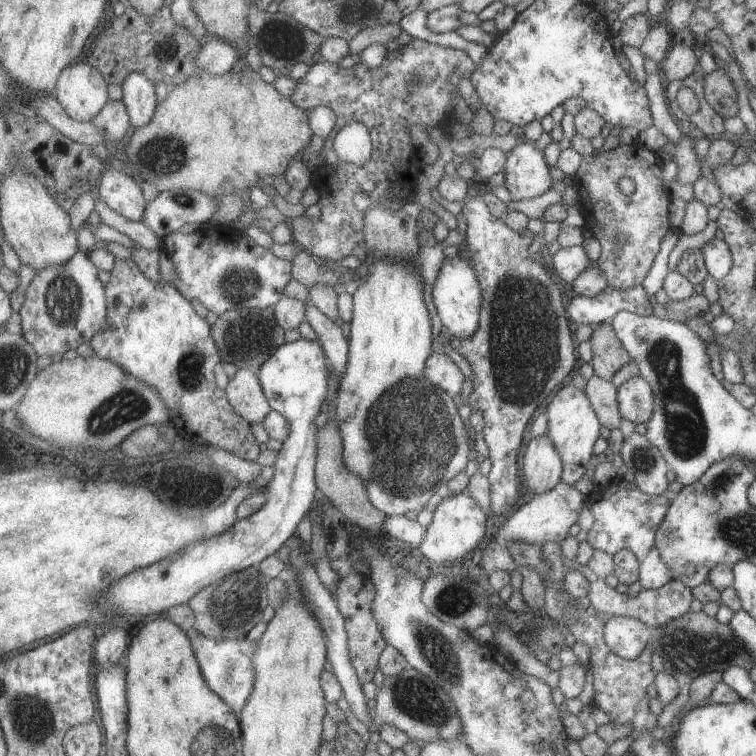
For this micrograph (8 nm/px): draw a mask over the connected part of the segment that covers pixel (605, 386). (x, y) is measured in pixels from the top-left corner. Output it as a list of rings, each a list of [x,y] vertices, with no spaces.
[[[593,375],[586,380],[583,391],[600,426],[605,426],[609,430],[618,428],[622,418],[617,408],[616,388],[610,381]]]

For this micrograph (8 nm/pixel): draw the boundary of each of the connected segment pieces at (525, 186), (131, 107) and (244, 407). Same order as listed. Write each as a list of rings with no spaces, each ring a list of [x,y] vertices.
[[[521,137],[506,155],[502,168],[504,187],[513,201],[539,196],[551,188],[547,165],[544,153],[533,148],[533,142]]]
[[[143,73],[129,74],[123,86],[123,102],[128,108],[133,130],[149,124],[159,106],[157,89],[153,81]]]
[[[238,369],[226,393],[235,412],[251,424],[263,423],[272,411],[259,375],[253,369]]]

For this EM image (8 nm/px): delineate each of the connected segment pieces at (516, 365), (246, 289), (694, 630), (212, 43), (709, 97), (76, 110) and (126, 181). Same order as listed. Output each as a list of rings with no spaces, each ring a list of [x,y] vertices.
[[[484,197],[467,201],[463,208],[463,216],[467,220],[467,233],[465,242],[469,262],[478,274],[484,303],[481,311],[480,325],[477,332],[468,339],[453,336],[452,347],[463,355],[470,364],[473,372],[473,388],[467,393],[467,402],[472,410],[479,410],[483,416],[483,438],[488,446],[488,459],[490,471],[488,472],[490,484],[490,510],[493,514],[511,510],[509,506],[519,502],[519,490],[523,492],[522,472],[517,468],[517,452],[521,444],[521,434],[533,414],[533,410],[543,402],[549,392],[557,384],[564,384],[573,368],[577,367],[573,350],[572,334],[569,319],[563,302],[557,280],[552,279],[551,270],[539,266],[539,263],[529,262],[529,244],[531,238],[528,234],[516,233],[500,219],[494,217]]]
[[[206,225],[192,233],[174,232],[161,240],[163,251],[171,258],[176,270],[176,279],[172,282],[187,300],[198,300],[207,311],[217,316],[227,311],[239,309],[274,308],[283,298],[283,292],[293,276],[294,261],[278,258],[263,245],[256,244],[254,240],[243,233],[231,228],[231,226]]]
[[[687,611],[685,614],[668,620],[666,623],[650,629],[651,652],[661,657],[663,671],[678,682],[677,696],[662,708],[661,716],[657,718],[659,726],[666,730],[672,729],[677,721],[679,710],[688,700],[688,688],[691,680],[703,673],[719,671],[722,673],[729,666],[740,666],[750,670],[753,662],[745,652],[744,646],[738,638],[732,635],[730,626],[716,621],[715,617],[709,617],[702,611]]]
[[[212,36],[203,41],[202,49],[197,57],[198,65],[205,71],[214,75],[224,75],[234,69],[234,64],[240,59],[240,52],[237,47],[233,48],[229,41],[221,37]]]
[[[721,68],[704,76],[704,97],[709,106],[724,118],[737,116],[736,92],[731,79]]]
[[[75,62],[64,68],[54,95],[78,121],[92,121],[110,101],[107,81],[92,64]]]
[[[110,165],[98,186],[101,199],[130,221],[143,223],[148,206],[140,181],[114,170]]]

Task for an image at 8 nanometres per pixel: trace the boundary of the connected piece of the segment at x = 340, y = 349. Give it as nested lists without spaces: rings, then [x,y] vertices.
[[[309,297],[305,300],[306,322],[313,328],[325,349],[327,360],[340,378],[347,370],[349,362],[350,340],[345,338],[343,330],[335,324]]]

